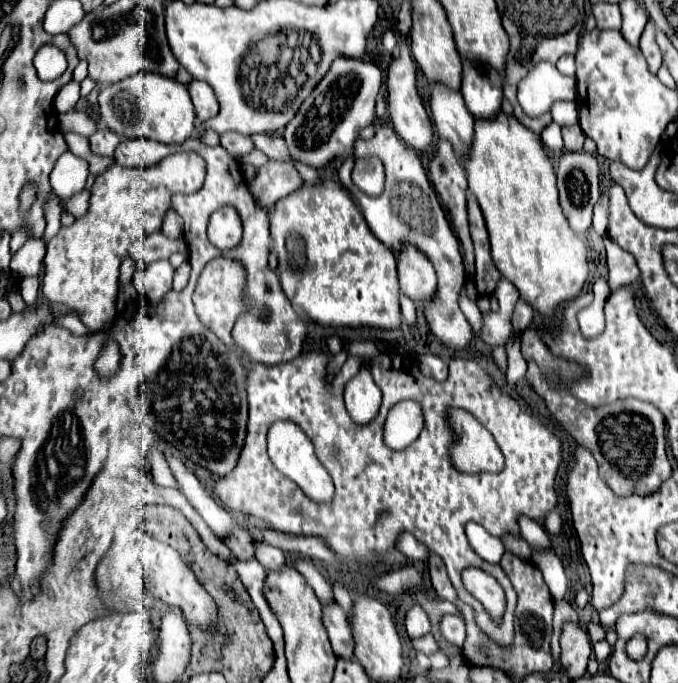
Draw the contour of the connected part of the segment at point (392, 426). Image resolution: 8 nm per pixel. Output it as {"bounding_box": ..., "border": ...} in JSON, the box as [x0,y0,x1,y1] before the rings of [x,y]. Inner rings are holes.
{"bounding_box":[385,400,423,450],"border":[[[403,400],[395,404],[385,422],[385,444],[393,450],[403,450],[423,430],[423,408],[417,400]]]}

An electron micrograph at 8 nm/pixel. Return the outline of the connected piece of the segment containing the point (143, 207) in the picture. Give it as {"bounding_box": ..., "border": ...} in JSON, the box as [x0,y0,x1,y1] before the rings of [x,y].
{"bounding_box":[42,152,205,332],"border":[[[193,152],[167,156],[165,160],[161,160],[161,164],[145,168],[145,172],[141,168],[137,170],[113,164],[105,174],[97,176],[87,214],[77,218],[71,226],[61,226],[59,232],[47,243],[42,278],[42,293],[45,298],[51,304],[59,304],[67,310],[77,312],[81,322],[93,332],[99,332],[105,328],[105,324],[111,324],[117,314],[115,300],[119,292],[119,280],[121,282],[119,266],[127,256],[129,246],[135,240],[143,240],[145,236],[161,230],[165,212],[171,208],[171,196],[177,192],[191,192],[195,188],[201,188],[201,180],[205,180],[205,162]]]}

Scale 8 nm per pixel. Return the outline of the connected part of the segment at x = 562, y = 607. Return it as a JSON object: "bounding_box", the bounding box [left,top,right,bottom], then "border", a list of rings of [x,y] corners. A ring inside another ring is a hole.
{"bounding_box":[551,600,579,662],"border":[[[557,600],[555,614],[553,614],[553,638],[551,638],[551,650],[553,650],[555,662],[559,662],[559,636],[561,636],[561,622],[563,620],[579,620],[579,618],[567,600]]]}

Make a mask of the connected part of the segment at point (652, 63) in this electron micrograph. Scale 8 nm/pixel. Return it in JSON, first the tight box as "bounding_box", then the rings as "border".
{"bounding_box":[639,20,661,74],"border":[[[653,20],[647,22],[647,26],[641,34],[641,40],[639,40],[639,48],[641,48],[641,52],[643,52],[643,56],[649,64],[649,70],[655,74],[661,66],[661,50],[655,42],[655,24],[653,24]]]}

